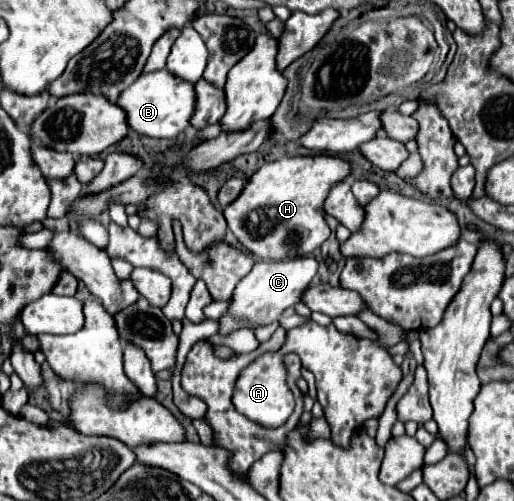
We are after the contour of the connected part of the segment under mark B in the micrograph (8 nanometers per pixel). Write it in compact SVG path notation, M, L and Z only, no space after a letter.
M161 69L155 73L143 73L121 93L117 105L125 111L129 127L139 135L153 139L173 139L189 125L195 105L195 91L191 83L171 75L167 69Z

